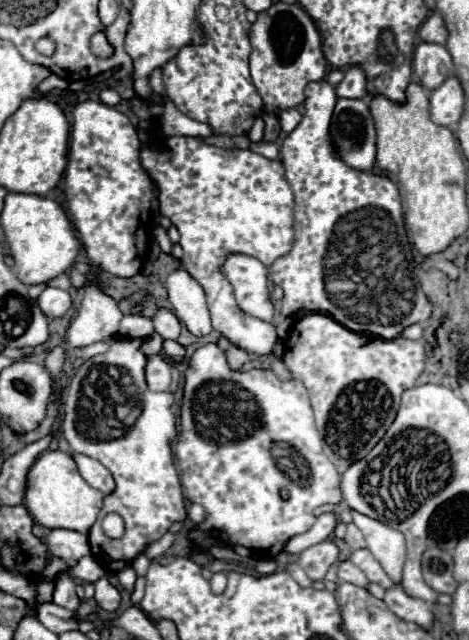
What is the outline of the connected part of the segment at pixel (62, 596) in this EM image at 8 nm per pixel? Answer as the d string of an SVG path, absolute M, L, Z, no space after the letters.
M58 572L54 580L54 592L52 592L52 602L66 608L66 610L78 610L80 600L74 592L74 580L68 572Z

